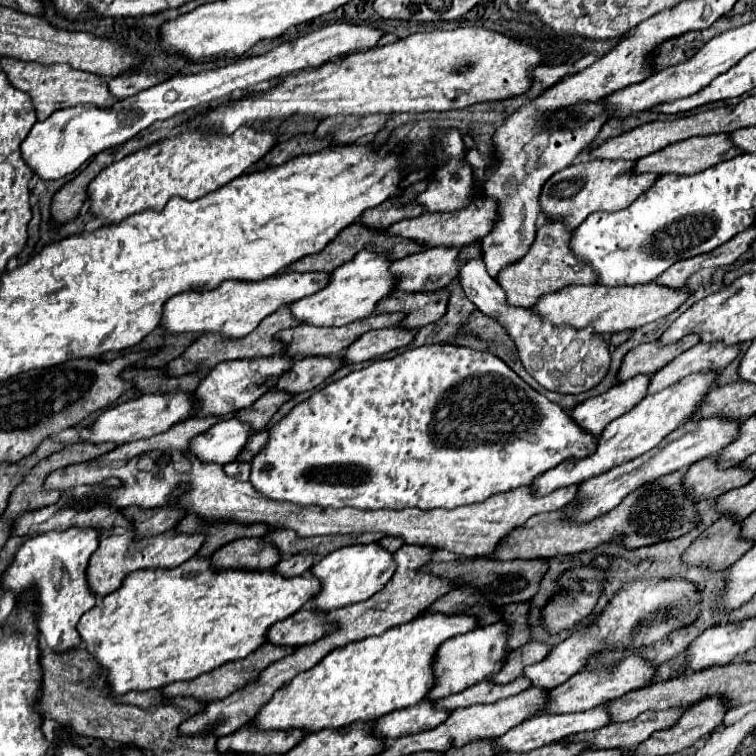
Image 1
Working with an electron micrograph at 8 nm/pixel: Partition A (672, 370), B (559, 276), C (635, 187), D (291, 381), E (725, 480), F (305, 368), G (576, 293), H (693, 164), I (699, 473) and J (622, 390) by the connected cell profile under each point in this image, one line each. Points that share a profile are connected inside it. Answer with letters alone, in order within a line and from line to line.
A
B
C
D F
E I
G
H
J

